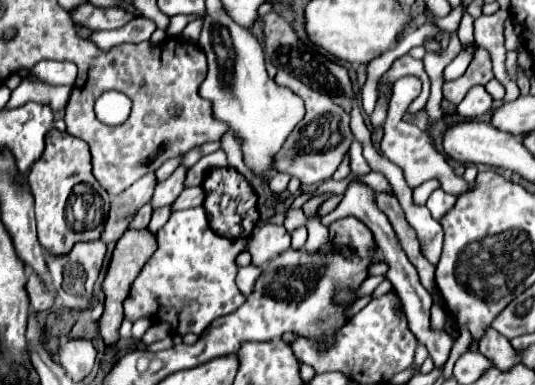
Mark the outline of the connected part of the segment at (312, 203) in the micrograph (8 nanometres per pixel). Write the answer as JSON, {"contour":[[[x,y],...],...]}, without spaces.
{"contour":[[[323,194],[312,198],[312,200],[308,200],[308,202],[302,206],[302,210],[304,210],[306,218],[308,218],[308,220],[312,220],[312,218],[314,218],[314,214],[316,214],[316,210],[318,210],[318,207],[331,196],[331,194]]]}

